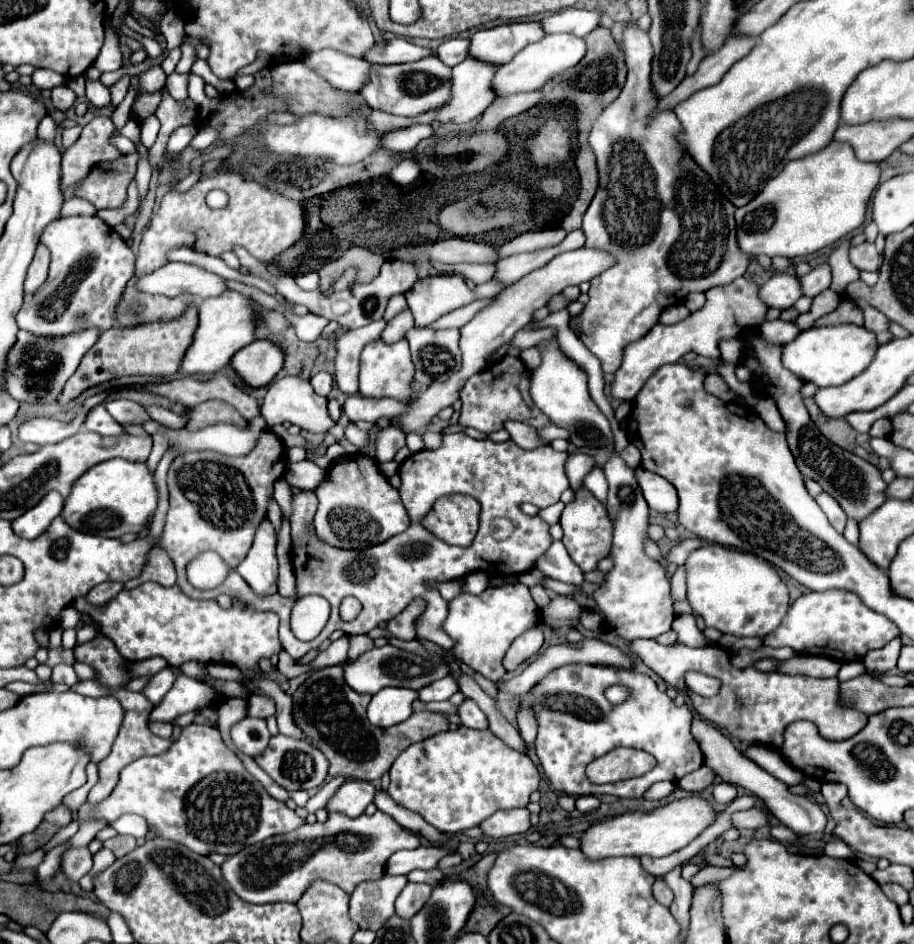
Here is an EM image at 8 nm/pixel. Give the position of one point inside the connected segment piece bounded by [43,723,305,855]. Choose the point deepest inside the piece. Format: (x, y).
(198, 794)

